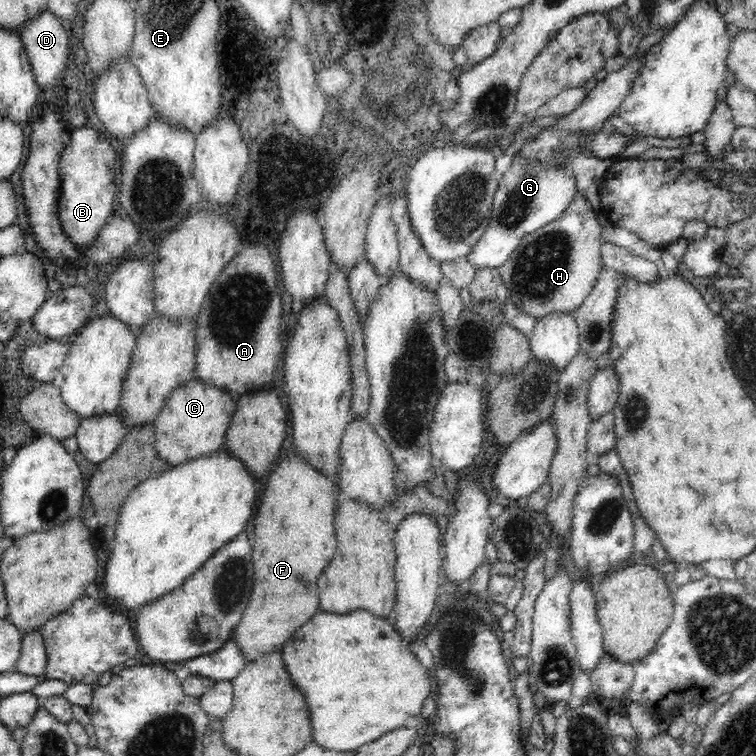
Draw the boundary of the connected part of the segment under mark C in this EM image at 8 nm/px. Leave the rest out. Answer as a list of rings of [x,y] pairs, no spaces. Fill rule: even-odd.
[[[196,378],[172,390],[153,422],[155,451],[160,460],[165,460],[173,467],[192,458],[218,452],[225,441],[235,408],[236,400],[230,394]]]

